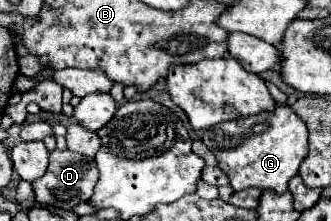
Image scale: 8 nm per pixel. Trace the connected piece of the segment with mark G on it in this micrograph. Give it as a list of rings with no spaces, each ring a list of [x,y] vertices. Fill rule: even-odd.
[[[275,104],[275,110],[221,122],[203,132],[205,146],[217,158],[217,164],[227,172],[235,190],[261,188],[283,194],[287,182],[299,172],[301,160],[307,156],[307,126],[289,104]]]

